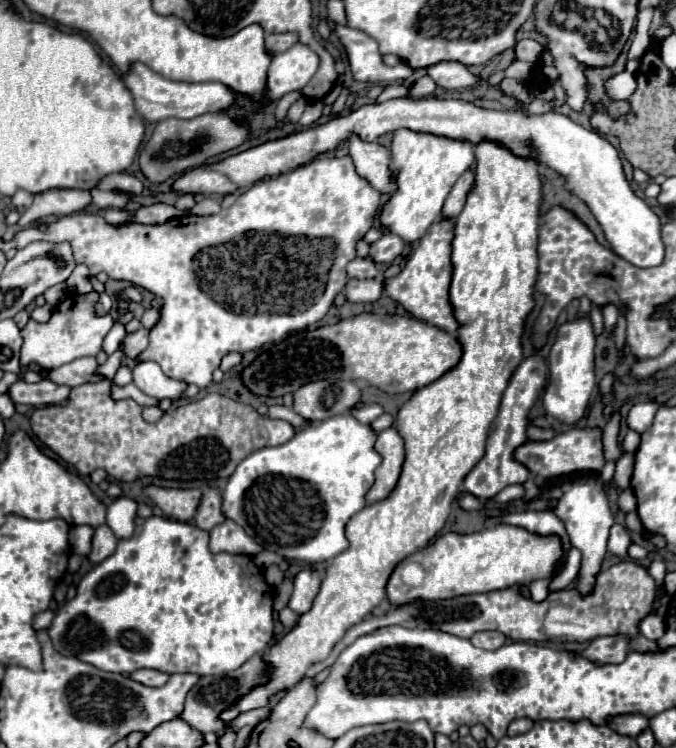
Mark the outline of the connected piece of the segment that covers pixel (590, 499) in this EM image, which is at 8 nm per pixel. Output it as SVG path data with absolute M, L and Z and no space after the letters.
M597 482L597 484L573 484L569 488L569 492L563 494L563 498L559 500L559 504L553 512L565 524L571 546L575 546L583 556L575 588L579 594L589 594L589 590L593 590L593 582L597 580L597 574L601 572L601 562L603 562L605 552L607 552L609 530L613 526L613 512L609 508L607 494L603 492L603 484L601 482Z

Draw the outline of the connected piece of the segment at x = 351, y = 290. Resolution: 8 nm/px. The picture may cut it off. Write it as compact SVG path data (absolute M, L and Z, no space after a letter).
M349 278L343 288L343 294L349 302L375 302L383 294L383 282L381 278L373 280Z

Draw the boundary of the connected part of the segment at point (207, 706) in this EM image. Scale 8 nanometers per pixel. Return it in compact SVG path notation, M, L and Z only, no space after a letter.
M259 654L253 656L249 662L245 662L241 668L237 668L233 672L203 676L187 694L185 712L181 714L181 718L201 732L217 732L225 726L225 722L221 722L221 718L219 718L221 712L227 710L229 706L233 706L235 702L239 702L239 698L249 694L249 690L253 690L255 686L263 686L267 682L269 682L269 664Z

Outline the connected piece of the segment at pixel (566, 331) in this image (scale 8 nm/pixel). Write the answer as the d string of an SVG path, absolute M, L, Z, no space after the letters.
M579 318L559 326L557 340L549 354L549 382L543 390L545 414L563 422L577 424L587 410L589 396L595 386L595 334L587 318Z

